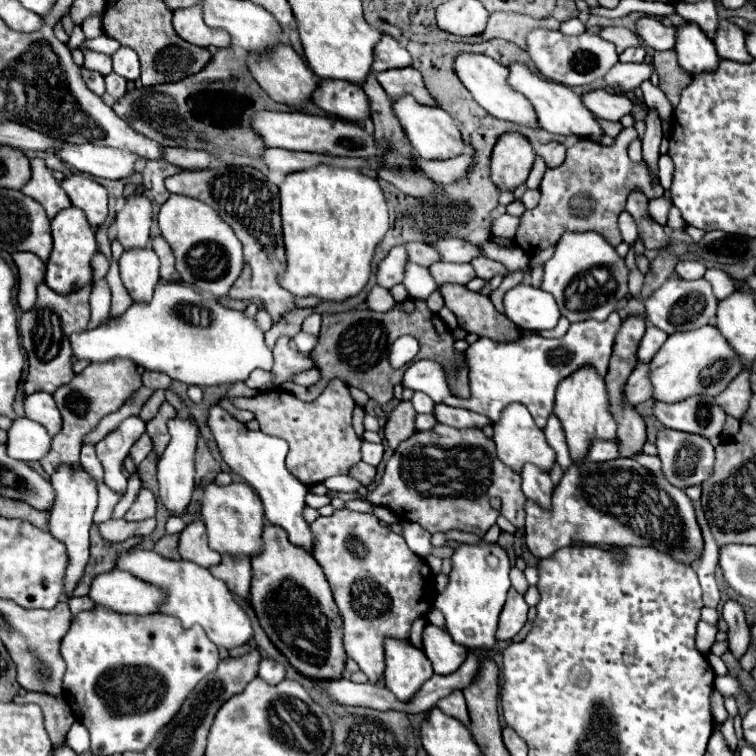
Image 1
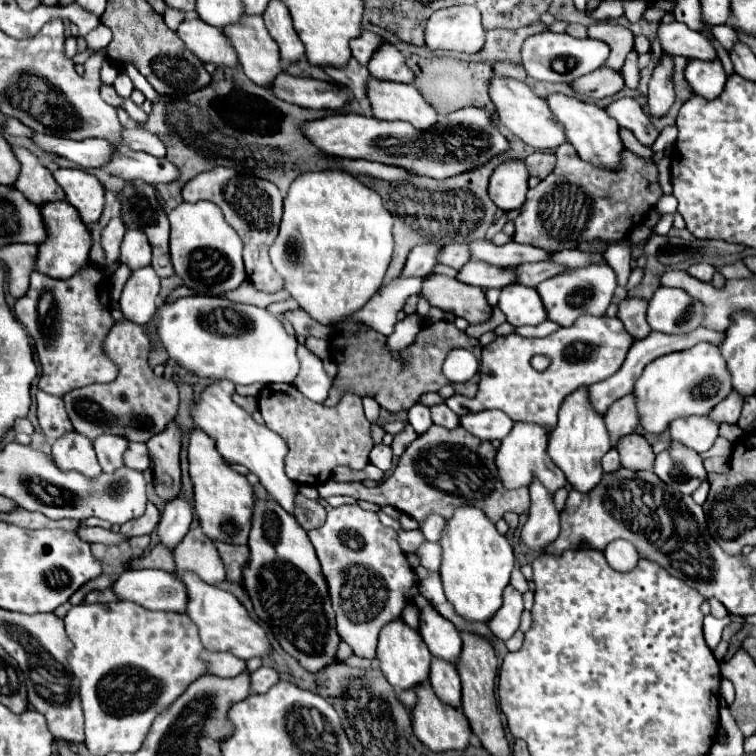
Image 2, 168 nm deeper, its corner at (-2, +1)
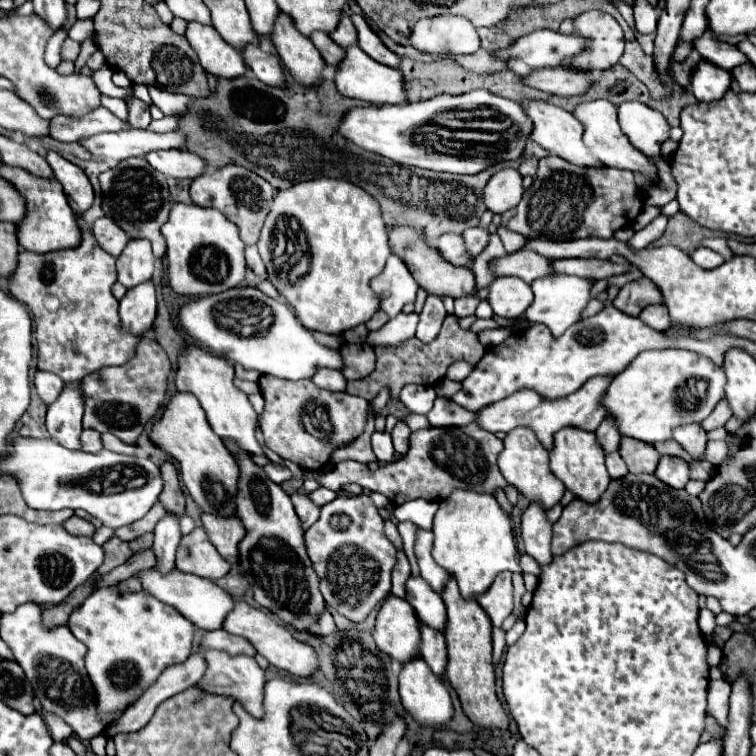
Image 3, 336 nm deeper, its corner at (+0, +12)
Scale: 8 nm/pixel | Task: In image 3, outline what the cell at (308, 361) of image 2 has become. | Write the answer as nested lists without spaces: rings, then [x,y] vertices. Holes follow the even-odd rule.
[[[320,368],[317,371],[316,376],[312,376],[312,380],[316,380],[316,384],[320,388],[328,388],[328,390],[344,390],[346,388],[346,378],[342,376],[341,371],[329,368]]]

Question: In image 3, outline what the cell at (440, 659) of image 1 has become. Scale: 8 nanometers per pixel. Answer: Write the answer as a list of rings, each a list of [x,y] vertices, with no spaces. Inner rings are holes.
[[[410,578],[406,582],[406,600],[416,610],[422,624],[440,632],[446,628],[446,606],[442,596],[436,594],[422,578]]]

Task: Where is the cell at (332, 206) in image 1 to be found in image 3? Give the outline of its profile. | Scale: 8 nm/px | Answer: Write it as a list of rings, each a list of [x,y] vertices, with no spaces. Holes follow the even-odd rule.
[[[322,176],[322,178],[314,178],[314,180],[304,180],[304,182],[300,182],[300,184],[294,184],[292,188],[286,188],[286,190],[278,192],[276,198],[274,198],[274,202],[272,202],[270,214],[268,214],[266,222],[264,222],[262,236],[260,236],[260,242],[258,242],[258,250],[260,250],[260,256],[262,256],[264,264],[266,264],[266,268],[268,268],[268,278],[270,278],[270,282],[272,282],[272,284],[276,286],[276,290],[278,290],[282,296],[286,296],[286,300],[296,308],[296,314],[298,314],[298,318],[302,320],[302,324],[304,324],[306,328],[318,330],[318,332],[326,332],[326,334],[340,334],[340,332],[344,332],[344,330],[348,330],[348,328],[354,328],[354,326],[358,326],[358,324],[370,320],[372,314],[378,310],[378,298],[376,298],[376,294],[370,290],[370,280],[382,272],[382,268],[384,268],[384,264],[386,264],[386,258],[390,256],[392,250],[390,250],[390,246],[388,246],[388,230],[386,230],[386,222],[384,222],[384,218],[382,218],[378,200],[372,200],[372,196],[368,196],[368,192],[364,192],[362,188],[356,188],[356,184],[348,184],[348,180],[336,180],[336,178]],[[268,236],[272,236],[272,244],[270,244],[270,250],[272,250],[272,264],[274,264],[274,268],[276,268],[276,272],[278,272],[280,276],[276,276],[276,272],[272,272],[272,264],[268,264]]]

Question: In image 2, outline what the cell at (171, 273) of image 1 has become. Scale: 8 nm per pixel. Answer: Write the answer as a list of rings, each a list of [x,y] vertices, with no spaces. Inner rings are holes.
[[[132,181],[128,183],[120,193],[118,193],[118,201],[122,207],[122,221],[126,225],[126,229],[142,229],[148,237],[148,243],[152,247],[152,267],[156,271],[158,277],[172,277],[174,269],[172,269],[172,261],[170,261],[170,253],[168,253],[168,217],[166,211],[156,195],[154,185],[146,183],[146,181]]]

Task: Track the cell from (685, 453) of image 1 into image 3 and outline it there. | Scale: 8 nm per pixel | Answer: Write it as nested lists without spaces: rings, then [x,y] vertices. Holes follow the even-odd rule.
[[[662,456],[654,472],[664,484],[672,488],[684,488],[690,480],[690,466],[686,460],[676,456]]]

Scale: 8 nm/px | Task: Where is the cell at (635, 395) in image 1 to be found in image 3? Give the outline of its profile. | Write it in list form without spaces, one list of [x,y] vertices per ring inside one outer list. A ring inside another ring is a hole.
[[[606,416],[604,422],[596,430],[598,442],[604,448],[604,452],[614,452],[620,446],[620,434],[616,432],[616,424],[612,424],[612,416]]]

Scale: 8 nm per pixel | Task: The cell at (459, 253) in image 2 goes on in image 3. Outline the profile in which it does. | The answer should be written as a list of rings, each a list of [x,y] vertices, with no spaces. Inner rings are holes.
[[[468,228],[462,232],[462,238],[464,238],[464,246],[468,248],[468,252],[478,256],[484,250],[484,246],[488,244],[488,230]]]

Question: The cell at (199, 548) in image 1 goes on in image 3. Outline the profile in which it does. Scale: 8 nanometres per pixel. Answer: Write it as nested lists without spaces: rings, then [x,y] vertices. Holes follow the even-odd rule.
[[[194,528],[190,534],[182,536],[176,552],[176,568],[202,578],[222,578],[228,574],[230,564],[216,552],[208,540],[204,528]]]

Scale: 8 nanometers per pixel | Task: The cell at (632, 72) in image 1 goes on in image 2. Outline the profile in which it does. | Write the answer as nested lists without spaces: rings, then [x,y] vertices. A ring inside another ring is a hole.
[[[606,67],[596,69],[594,73],[588,73],[572,83],[574,91],[592,99],[604,99],[610,95],[616,95],[624,87],[624,79],[620,73],[610,71]]]

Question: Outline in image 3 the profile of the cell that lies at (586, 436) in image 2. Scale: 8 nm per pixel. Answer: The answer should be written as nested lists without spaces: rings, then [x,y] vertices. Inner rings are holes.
[[[562,428],[554,434],[554,444],[550,450],[550,470],[564,482],[564,486],[578,498],[594,502],[606,490],[610,476],[604,466],[604,450],[600,448],[596,434],[582,428]]]

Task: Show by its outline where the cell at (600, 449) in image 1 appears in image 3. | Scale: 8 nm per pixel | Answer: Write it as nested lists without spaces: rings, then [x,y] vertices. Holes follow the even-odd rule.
[[[618,452],[606,454],[606,468],[608,468],[610,478],[624,478],[624,476],[628,474],[628,468],[626,468],[626,464],[624,464],[624,460],[620,458]]]

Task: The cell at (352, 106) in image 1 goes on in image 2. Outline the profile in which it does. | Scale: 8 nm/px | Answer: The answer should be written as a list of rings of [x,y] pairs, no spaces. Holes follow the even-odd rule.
[[[280,73],[274,79],[270,91],[286,103],[306,109],[340,109],[348,101],[348,95],[338,85],[316,79],[300,79],[288,73]]]

